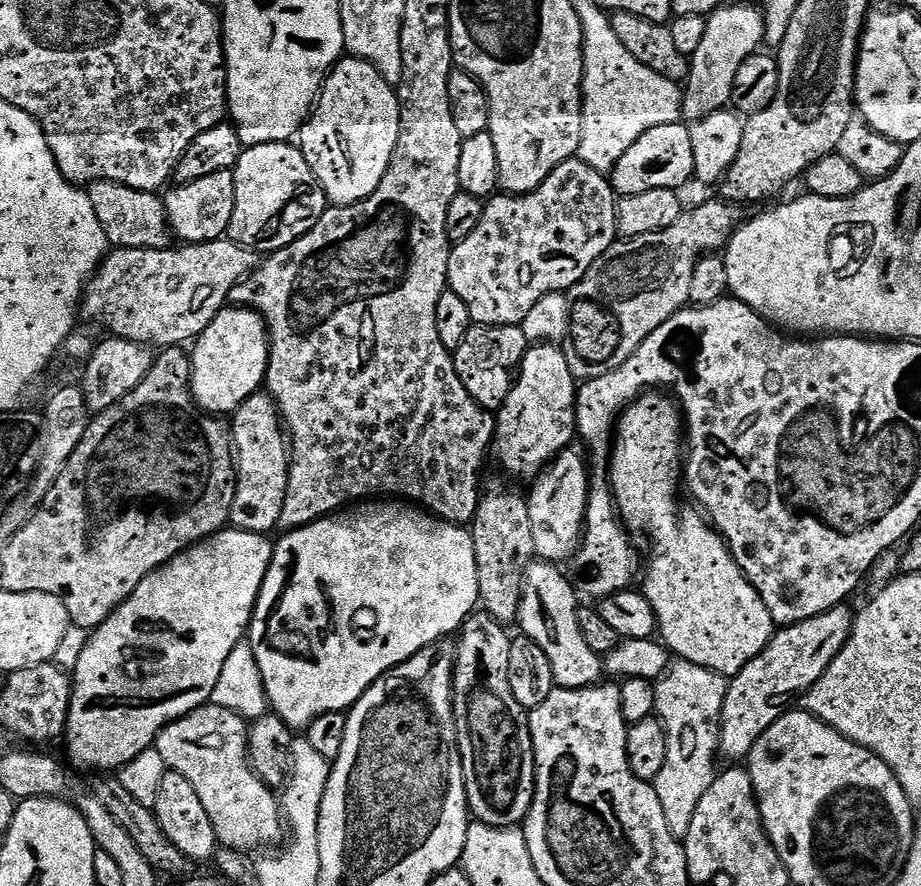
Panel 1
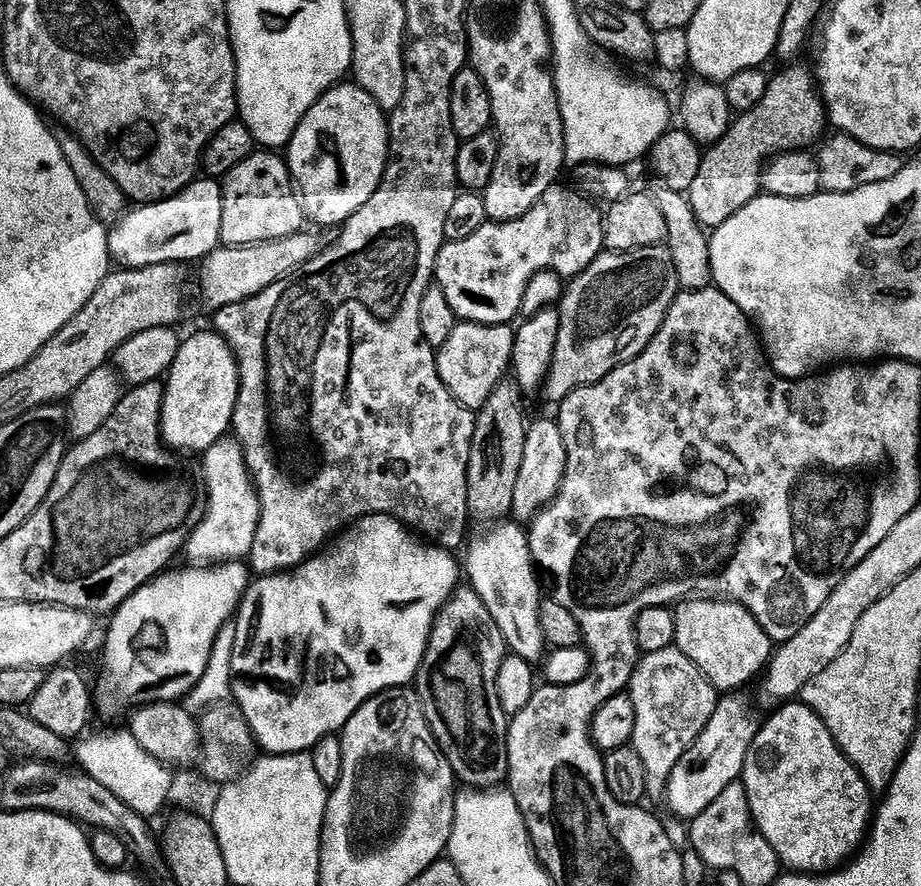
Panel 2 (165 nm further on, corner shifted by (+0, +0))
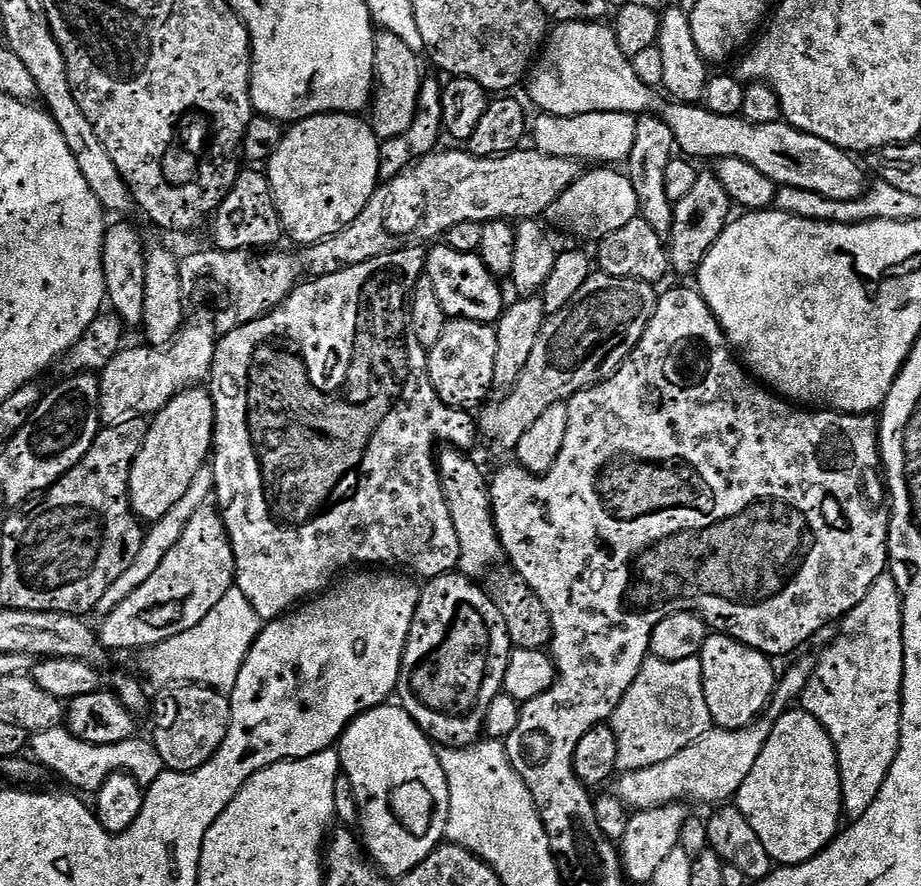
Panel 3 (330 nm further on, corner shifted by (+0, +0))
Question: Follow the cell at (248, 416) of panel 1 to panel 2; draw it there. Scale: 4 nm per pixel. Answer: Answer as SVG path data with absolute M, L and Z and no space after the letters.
M225 438L210 446L207 452L203 453L202 460L204 460L204 484L208 487L208 500L206 496L204 517L200 519L200 525L194 529L187 542L186 556L192 560L243 561L252 555L254 538L260 521L260 500L256 497L255 485L248 475L248 468L244 465L244 452L233 439Z

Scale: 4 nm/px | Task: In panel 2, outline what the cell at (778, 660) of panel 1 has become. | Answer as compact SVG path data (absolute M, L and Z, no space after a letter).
M724 698L719 701L704 728L703 734L691 741L688 752L674 766L664 789L663 799L668 800L668 808L676 816L681 816L685 822L695 820L702 814L726 786L737 783L743 777L744 763L748 752L752 749L754 727L744 704L736 698Z

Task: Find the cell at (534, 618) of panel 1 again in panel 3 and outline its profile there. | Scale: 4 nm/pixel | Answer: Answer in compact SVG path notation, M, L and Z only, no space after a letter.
M451 446L445 447L437 455L436 469L440 475L444 497L450 506L450 518L454 518L454 530L458 532L461 547L459 571L473 578L480 578L480 575L483 577L491 573L497 567L496 563L502 560L500 539L496 533L496 524L492 521L489 481L486 476L484 480L479 466L468 457L468 454Z

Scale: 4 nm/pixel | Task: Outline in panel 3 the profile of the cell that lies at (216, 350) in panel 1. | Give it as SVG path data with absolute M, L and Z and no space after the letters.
M193 386L180 392L171 402L151 417L144 434L144 447L140 449L130 470L128 501L137 517L144 522L157 522L181 501L190 488L194 476L204 467L214 448L214 429L216 427L216 406L214 397L207 387Z

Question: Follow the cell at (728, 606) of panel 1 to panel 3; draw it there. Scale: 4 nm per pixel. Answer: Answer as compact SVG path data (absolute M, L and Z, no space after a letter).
M710 634L698 659L702 666L706 706L710 706L715 727L741 728L752 723L768 708L776 689L778 672L772 669L773 661L763 652L729 636Z

